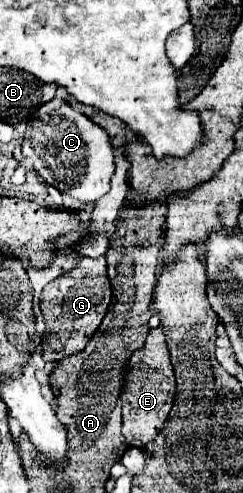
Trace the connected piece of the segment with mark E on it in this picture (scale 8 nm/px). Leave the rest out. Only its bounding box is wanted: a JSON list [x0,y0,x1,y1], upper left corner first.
[122,327,176,449]

